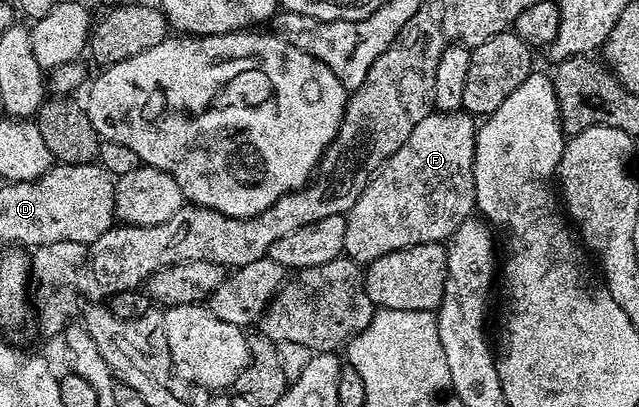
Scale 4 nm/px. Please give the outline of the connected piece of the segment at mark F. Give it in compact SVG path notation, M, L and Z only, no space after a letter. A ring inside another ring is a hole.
M432 112L409 132L409 140L383 161L383 165L367 179L365 192L357 196L357 204L345 217L345 248L343 254L354 262L366 264L394 250L413 244L443 242L475 210L475 135L477 122L466 112L440 114Z

